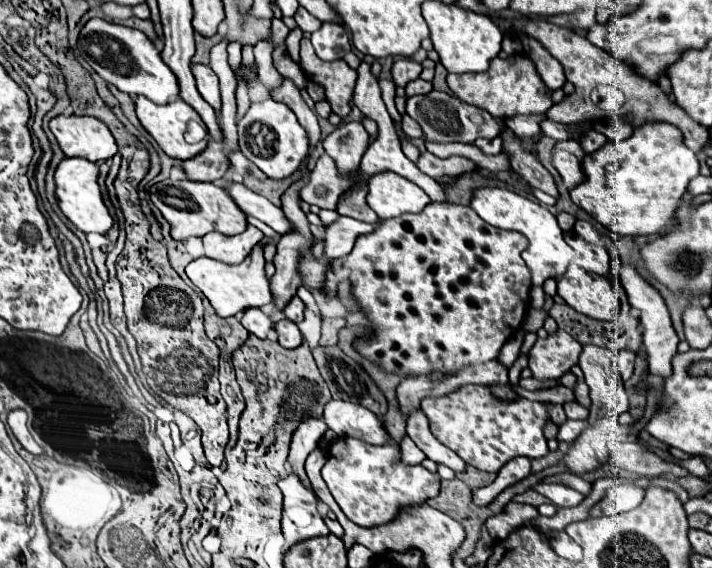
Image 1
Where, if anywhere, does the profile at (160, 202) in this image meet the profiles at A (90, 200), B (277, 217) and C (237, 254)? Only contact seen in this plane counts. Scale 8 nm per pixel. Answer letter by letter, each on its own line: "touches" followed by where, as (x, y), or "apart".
A: apart
B: touches (235, 202)
C: touches (224, 233)

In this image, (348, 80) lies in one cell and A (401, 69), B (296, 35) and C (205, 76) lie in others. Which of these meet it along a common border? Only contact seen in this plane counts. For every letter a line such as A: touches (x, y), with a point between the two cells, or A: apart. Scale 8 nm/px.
A: apart
B: touches (299, 50)
C: apart

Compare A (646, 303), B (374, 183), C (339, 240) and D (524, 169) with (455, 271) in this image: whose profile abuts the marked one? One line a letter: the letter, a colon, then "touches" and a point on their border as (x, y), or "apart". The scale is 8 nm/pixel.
A: apart
B: touches (407, 212)
C: touches (356, 239)
D: apart

